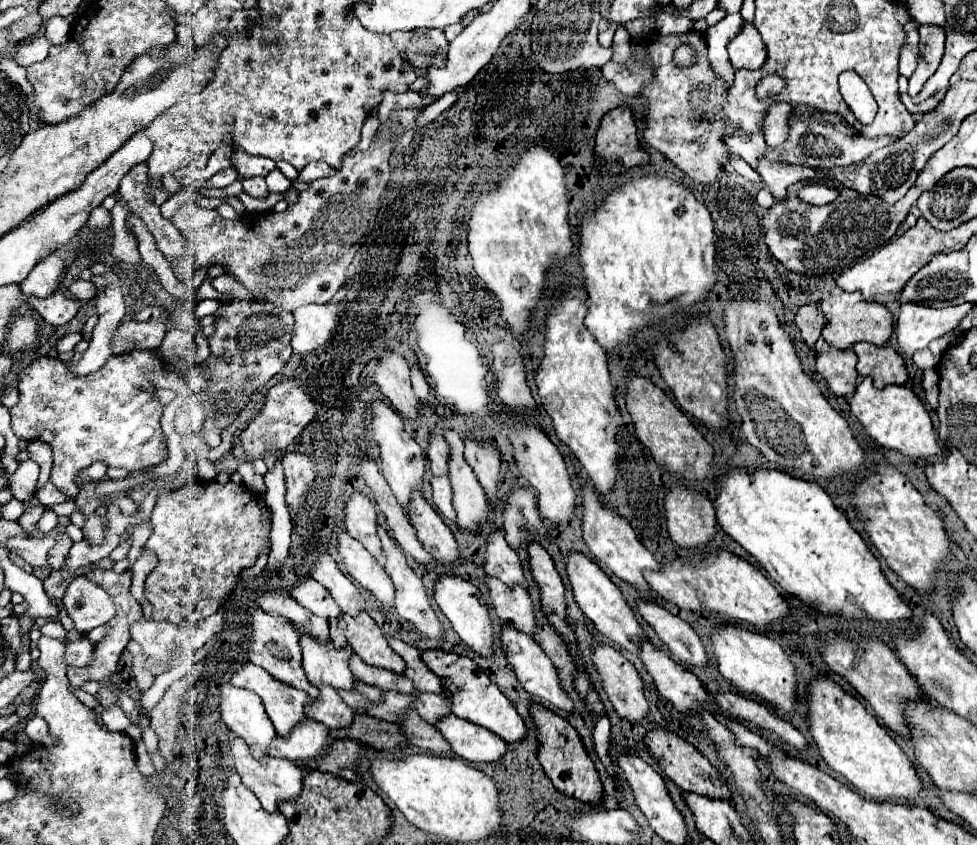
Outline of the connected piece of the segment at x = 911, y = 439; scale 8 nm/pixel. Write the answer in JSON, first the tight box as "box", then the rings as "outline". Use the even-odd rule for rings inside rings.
{"box":[848,378,940,456],"outline":[[[862,378],[862,382],[856,386],[854,394],[848,398],[850,412],[860,420],[864,430],[884,448],[898,450],[906,456],[934,456],[940,454],[940,446],[936,442],[932,420],[924,408],[924,404],[918,400],[918,396],[908,390],[906,386],[886,386],[882,390],[872,386],[872,378]]]}

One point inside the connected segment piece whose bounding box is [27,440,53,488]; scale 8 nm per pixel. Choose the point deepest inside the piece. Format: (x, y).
(41, 452)

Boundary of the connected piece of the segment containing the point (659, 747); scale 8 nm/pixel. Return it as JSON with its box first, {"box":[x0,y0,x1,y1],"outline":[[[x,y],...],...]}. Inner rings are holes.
{"box":[648,728,732,802],"outline":[[[656,728],[648,732],[648,746],[652,756],[656,758],[658,766],[664,770],[664,774],[684,792],[694,792],[694,794],[702,794],[706,798],[712,800],[726,800],[732,802],[732,792],[728,788],[728,782],[724,780],[724,776],[720,774],[718,768],[714,768],[710,764],[710,760],[700,754],[692,744],[688,744],[686,740],[678,738],[676,734],[664,730],[664,728]]]}

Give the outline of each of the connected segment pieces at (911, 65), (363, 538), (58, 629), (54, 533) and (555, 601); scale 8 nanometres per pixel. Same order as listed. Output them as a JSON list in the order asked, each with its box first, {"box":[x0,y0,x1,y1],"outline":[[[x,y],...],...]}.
[{"box":[900,22,920,78],"outline":[[[908,22],[908,38],[904,44],[904,50],[900,52],[900,74],[910,78],[918,66],[918,58],[920,58],[920,50],[918,50],[918,30],[914,28],[914,22]]]},{"box":[344,494,382,558],"outline":[[[352,494],[344,510],[346,532],[362,542],[366,550],[378,558],[382,554],[382,542],[378,538],[378,512],[376,506],[362,494]]]},{"box":[40,622,66,642],"outline":[[[48,622],[48,624],[40,626],[40,632],[46,634],[46,636],[52,636],[52,638],[58,638],[62,642],[64,642],[64,634],[66,634],[66,630],[62,628],[60,622]]]},{"box":[6,518,70,570],"outline":[[[60,518],[58,526],[54,530],[50,530],[48,534],[28,536],[28,538],[12,538],[10,542],[6,542],[6,548],[18,552],[34,570],[38,570],[38,568],[52,570],[48,554],[50,554],[50,550],[54,548],[54,544],[58,540],[58,532],[68,528],[68,524],[70,524],[70,518]]]},{"box":[528,544,578,650],"outline":[[[530,544],[528,552],[530,552],[532,574],[540,586],[540,602],[542,602],[542,610],[546,612],[546,618],[556,628],[556,632],[564,636],[568,646],[578,650],[578,642],[576,642],[572,624],[566,622],[566,618],[568,618],[568,614],[566,614],[566,586],[554,566],[554,560],[538,544]]]}]

